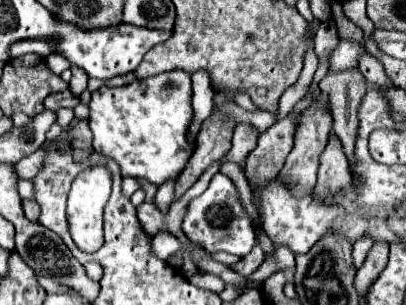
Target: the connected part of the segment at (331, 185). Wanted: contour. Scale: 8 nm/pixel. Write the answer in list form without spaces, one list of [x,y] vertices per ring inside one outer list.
[[[330,137],[326,149],[320,153],[316,193],[320,199],[326,199],[330,197],[330,193],[350,185],[350,181],[352,181],[350,163],[344,155],[342,143],[338,141],[338,137]]]

